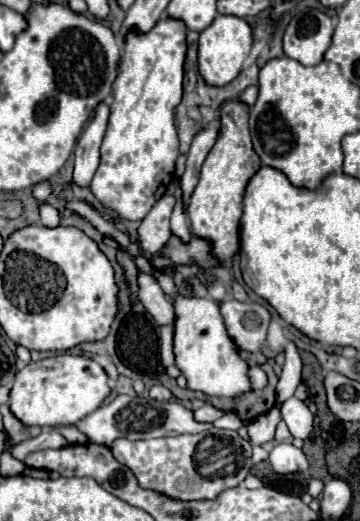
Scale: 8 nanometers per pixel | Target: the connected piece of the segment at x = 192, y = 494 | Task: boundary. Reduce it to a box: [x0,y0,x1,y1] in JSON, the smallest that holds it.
[110,433,252,501]

